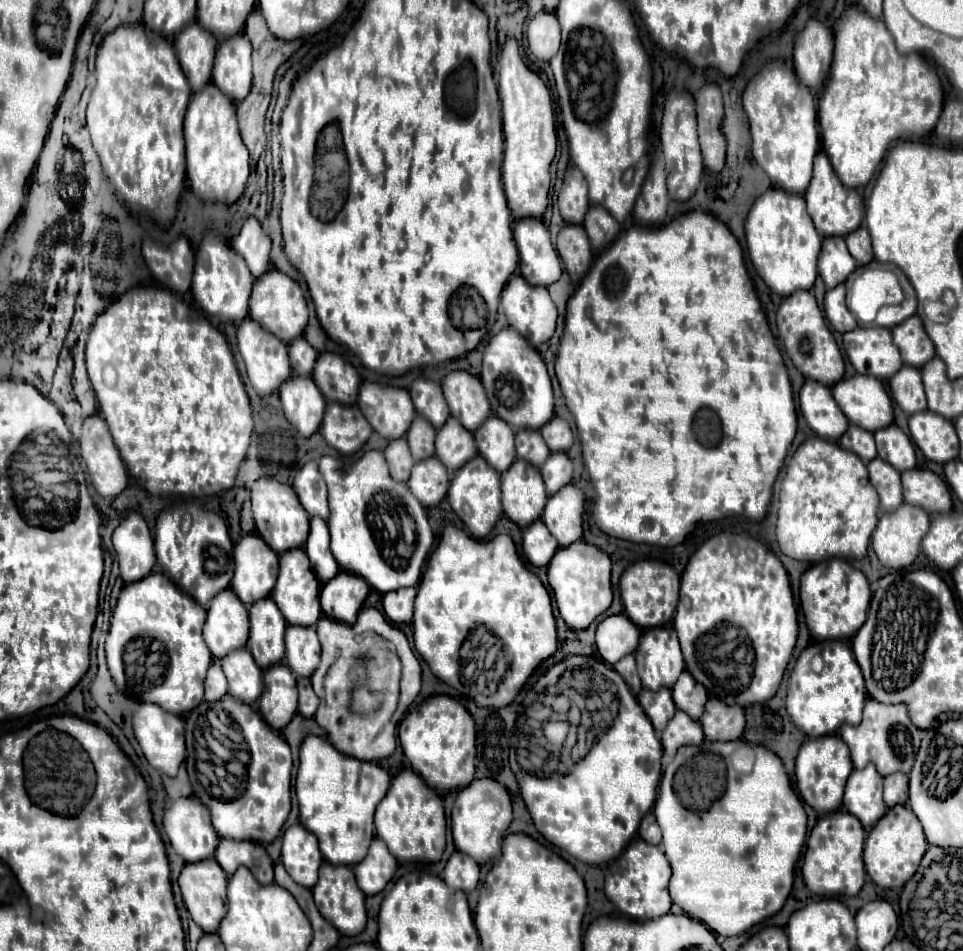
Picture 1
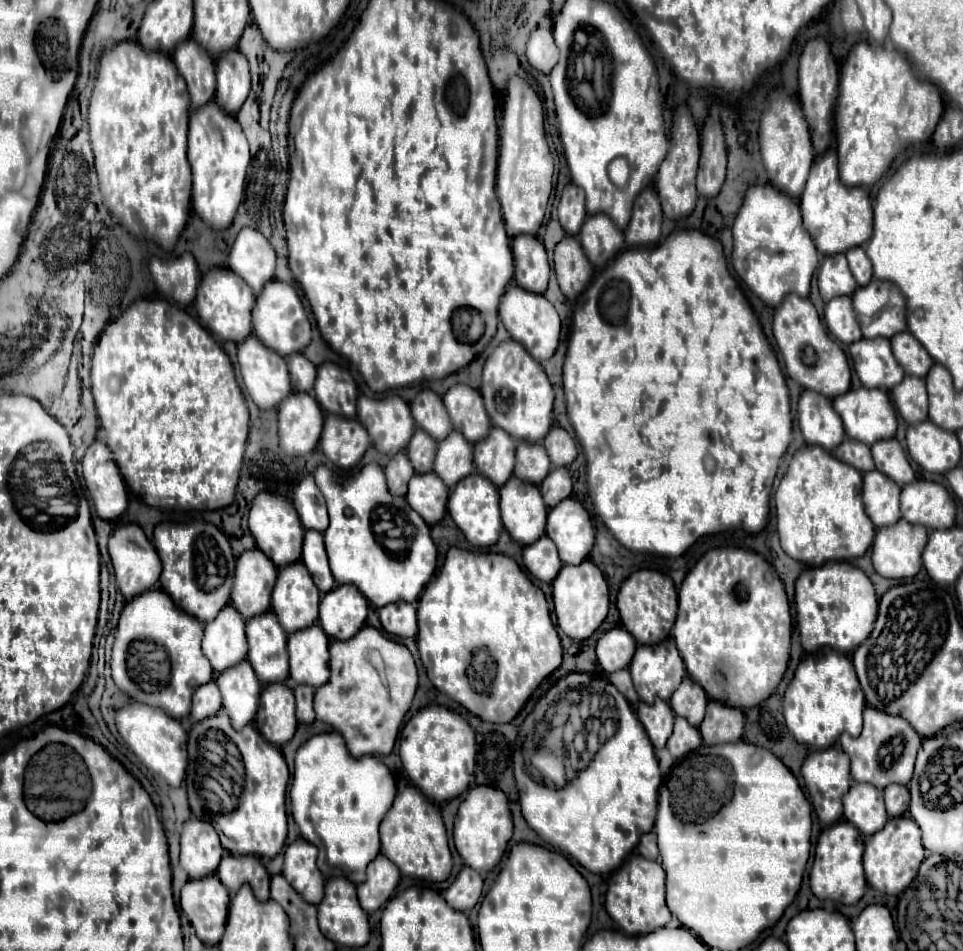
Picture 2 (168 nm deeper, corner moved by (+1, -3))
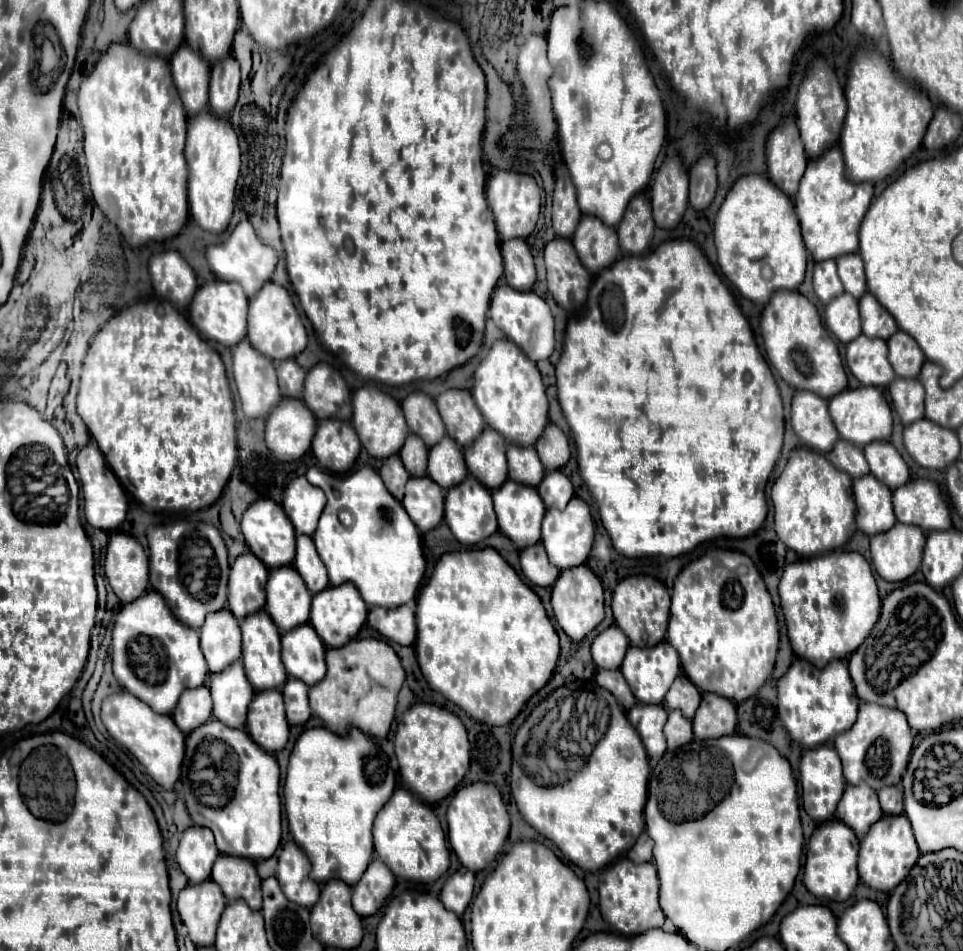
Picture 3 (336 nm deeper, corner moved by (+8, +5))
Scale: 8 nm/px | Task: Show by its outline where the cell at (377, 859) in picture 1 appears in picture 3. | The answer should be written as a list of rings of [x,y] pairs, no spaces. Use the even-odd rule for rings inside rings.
[[[375,857],[363,873],[361,881],[353,885],[353,909],[361,917],[377,913],[389,897],[393,885],[393,873],[389,873],[389,867],[379,857]]]

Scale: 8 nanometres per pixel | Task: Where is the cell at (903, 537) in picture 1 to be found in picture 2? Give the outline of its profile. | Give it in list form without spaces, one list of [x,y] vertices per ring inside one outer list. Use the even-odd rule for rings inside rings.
[[[900,519],[892,529],[878,529],[872,545],[874,569],[888,579],[914,577],[920,567],[920,553],[928,541],[928,531],[922,525],[908,525]]]

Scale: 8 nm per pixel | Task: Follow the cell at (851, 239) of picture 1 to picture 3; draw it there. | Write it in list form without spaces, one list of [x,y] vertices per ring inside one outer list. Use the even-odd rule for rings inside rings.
[[[847,253],[837,257],[837,271],[845,285],[845,291],[851,293],[855,299],[859,299],[867,291],[863,261],[859,253]]]

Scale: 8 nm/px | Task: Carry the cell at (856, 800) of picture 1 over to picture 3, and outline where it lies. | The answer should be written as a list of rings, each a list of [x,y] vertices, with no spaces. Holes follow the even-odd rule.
[[[847,785],[845,797],[841,797],[835,815],[861,839],[869,827],[883,817],[883,811],[875,789],[869,789],[869,785]]]

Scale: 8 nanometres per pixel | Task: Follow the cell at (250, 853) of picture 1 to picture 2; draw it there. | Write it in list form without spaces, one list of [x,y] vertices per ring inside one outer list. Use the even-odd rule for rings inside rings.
[[[226,853],[220,861],[220,867],[216,869],[216,875],[220,877],[222,885],[230,891],[230,895],[234,895],[242,885],[250,885],[258,901],[270,899],[270,875],[258,857],[236,857]]]

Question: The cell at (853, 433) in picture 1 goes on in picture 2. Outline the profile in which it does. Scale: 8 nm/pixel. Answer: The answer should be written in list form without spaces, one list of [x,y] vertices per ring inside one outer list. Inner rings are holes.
[[[844,439],[844,445],[840,445],[834,451],[834,455],[840,461],[852,465],[860,473],[868,473],[868,471],[874,469],[870,447],[868,445],[860,445],[860,441],[848,441],[848,439]]]

